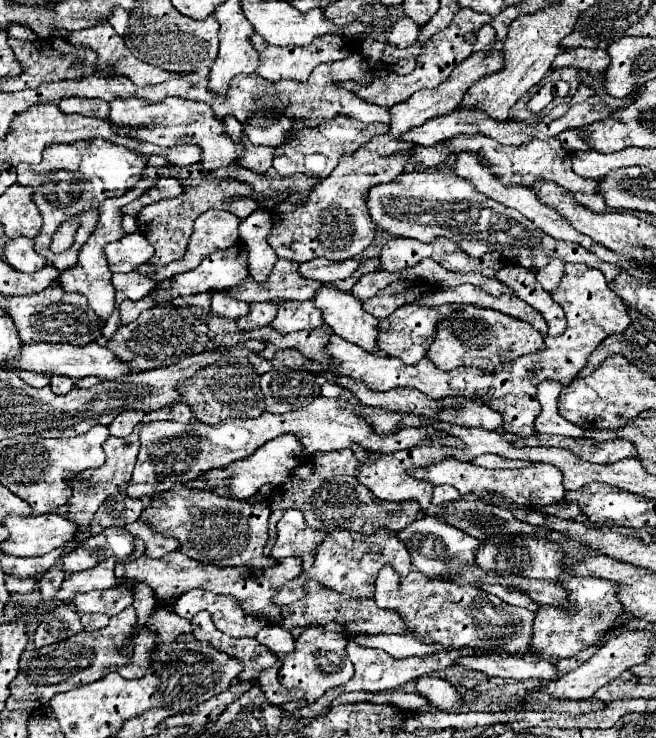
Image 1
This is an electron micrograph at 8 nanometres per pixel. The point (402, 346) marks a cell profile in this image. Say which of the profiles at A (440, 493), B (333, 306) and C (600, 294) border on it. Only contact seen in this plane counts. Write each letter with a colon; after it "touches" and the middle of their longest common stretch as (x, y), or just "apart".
A: apart
B: touches (376, 337)
C: touches (401, 359)

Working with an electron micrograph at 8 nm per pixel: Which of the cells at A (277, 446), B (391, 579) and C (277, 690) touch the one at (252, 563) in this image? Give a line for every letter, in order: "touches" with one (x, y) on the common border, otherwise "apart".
A: touches (226, 496)
B: apart
C: apart

